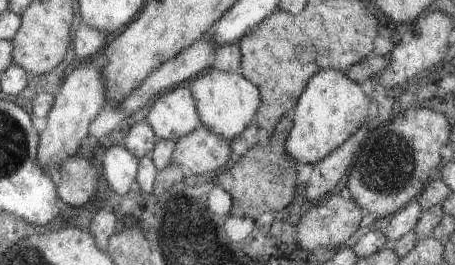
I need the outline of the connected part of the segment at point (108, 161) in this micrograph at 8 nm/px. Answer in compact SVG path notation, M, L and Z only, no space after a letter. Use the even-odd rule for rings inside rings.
M123 146L105 148L101 155L101 177L119 195L127 193L136 176L138 159Z

